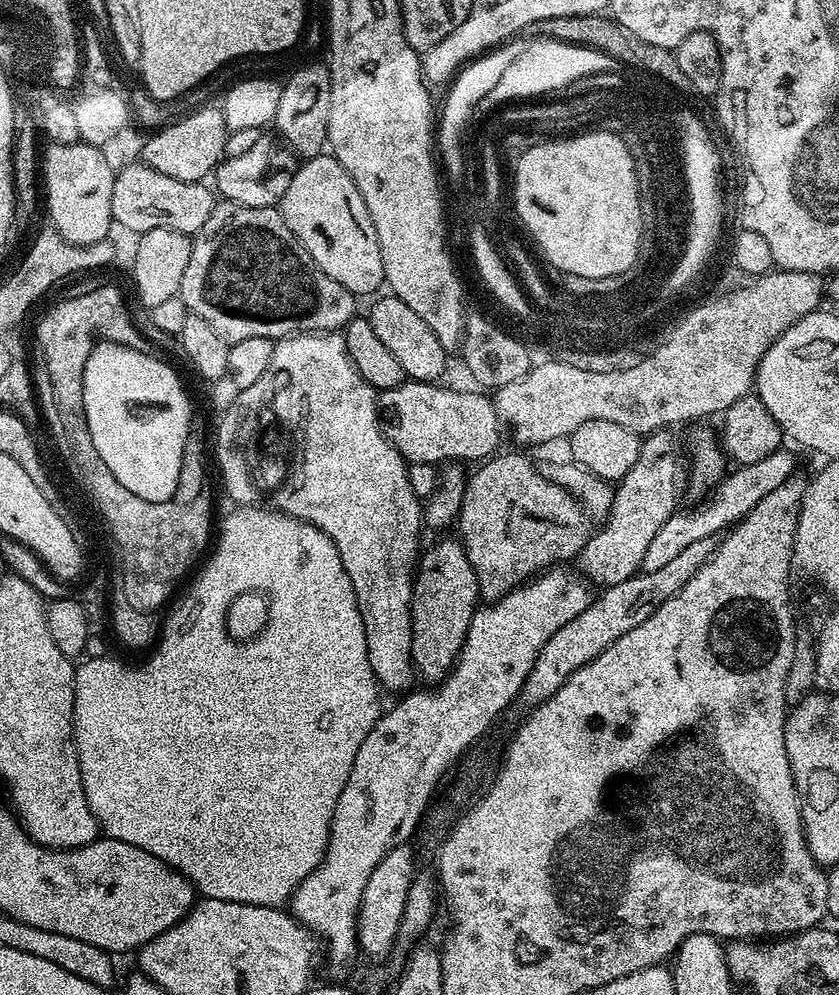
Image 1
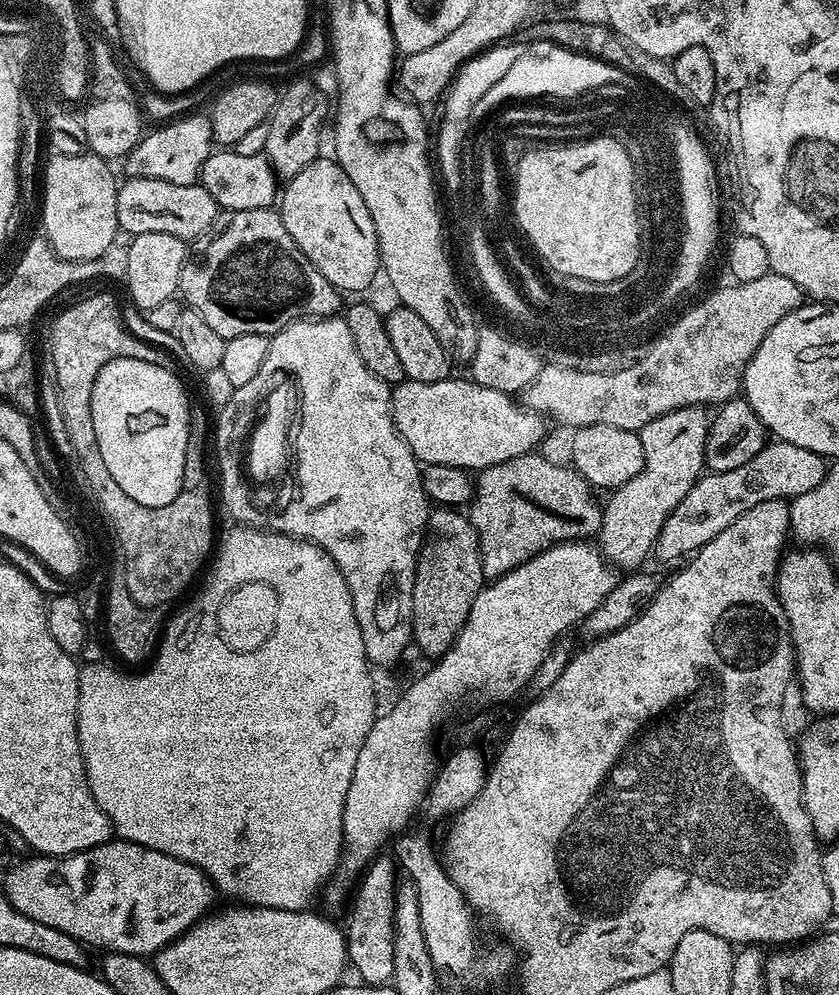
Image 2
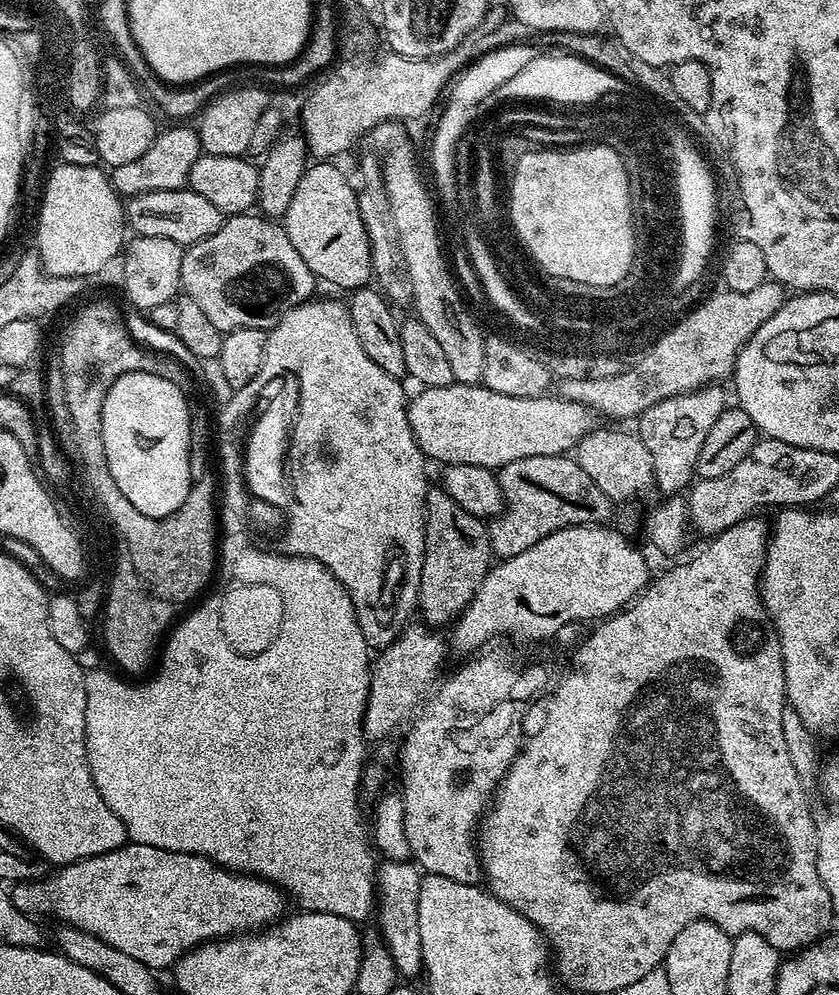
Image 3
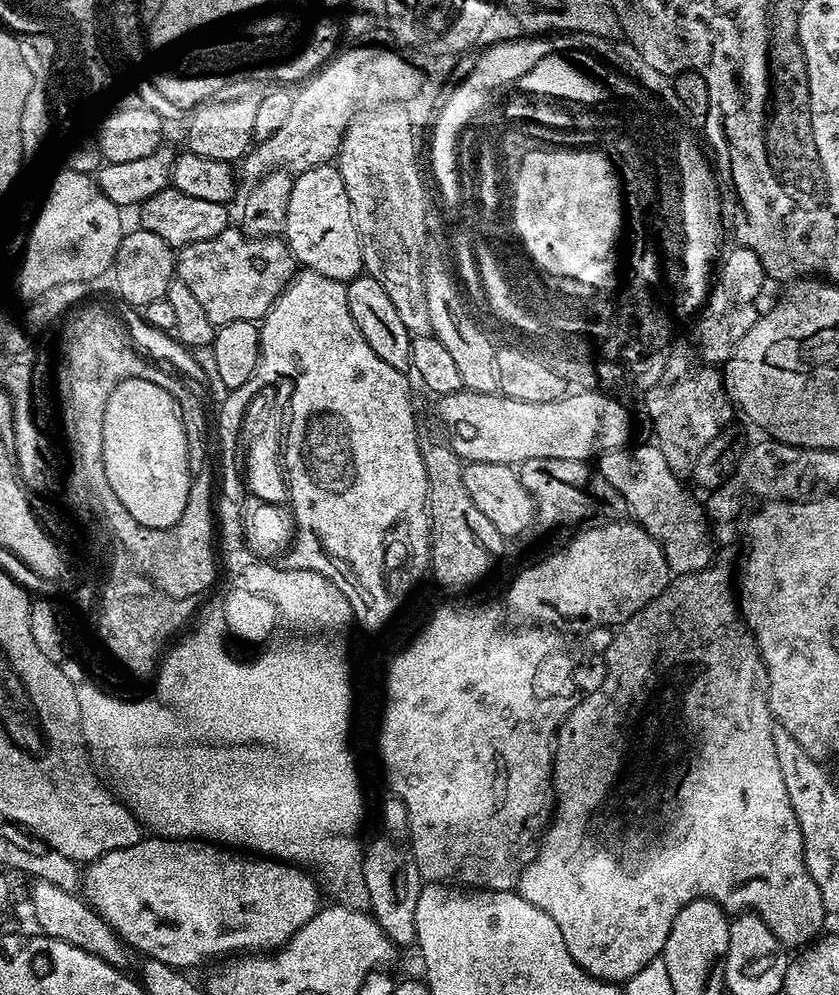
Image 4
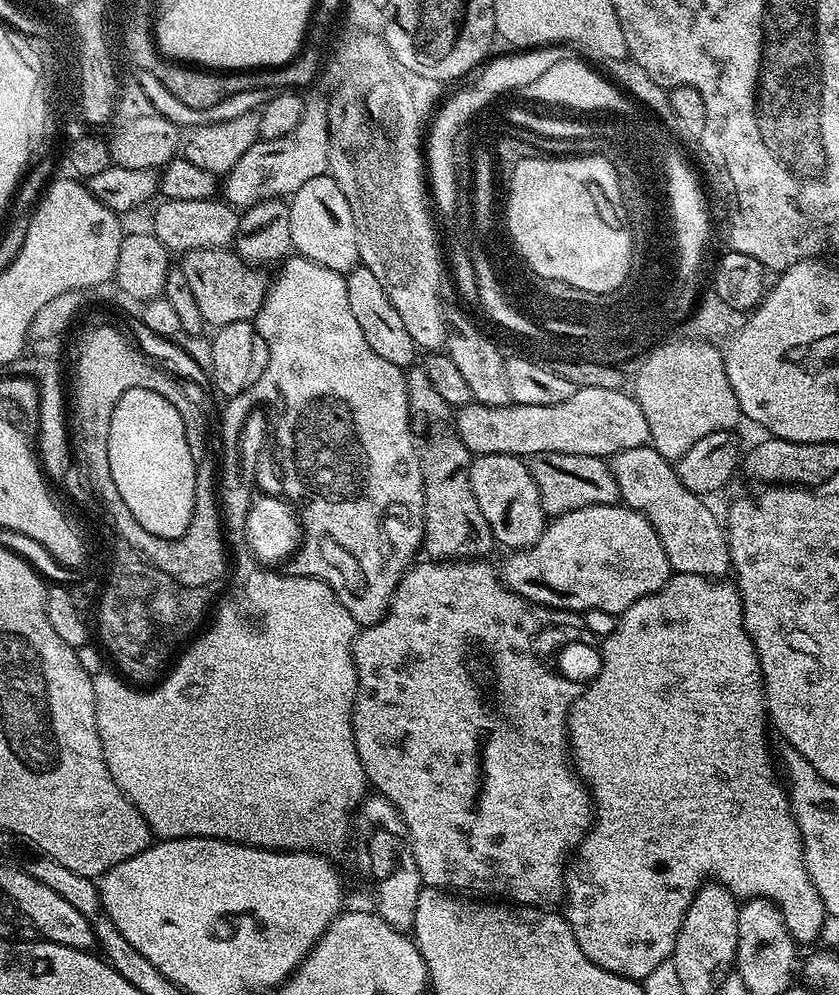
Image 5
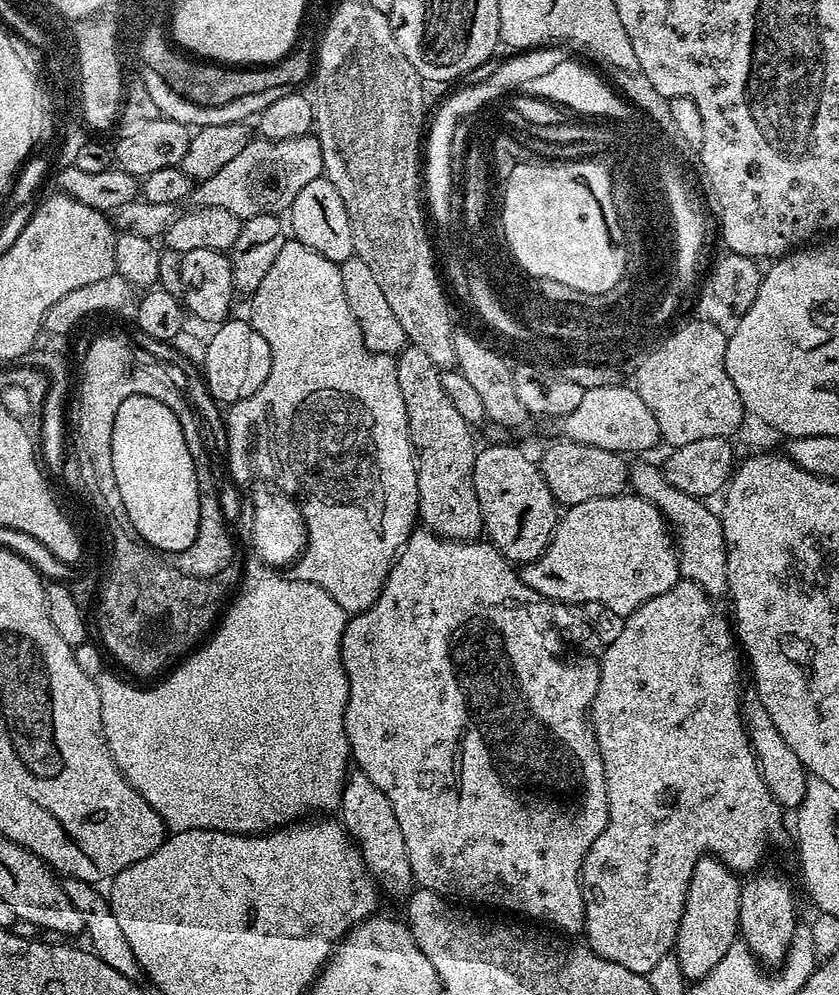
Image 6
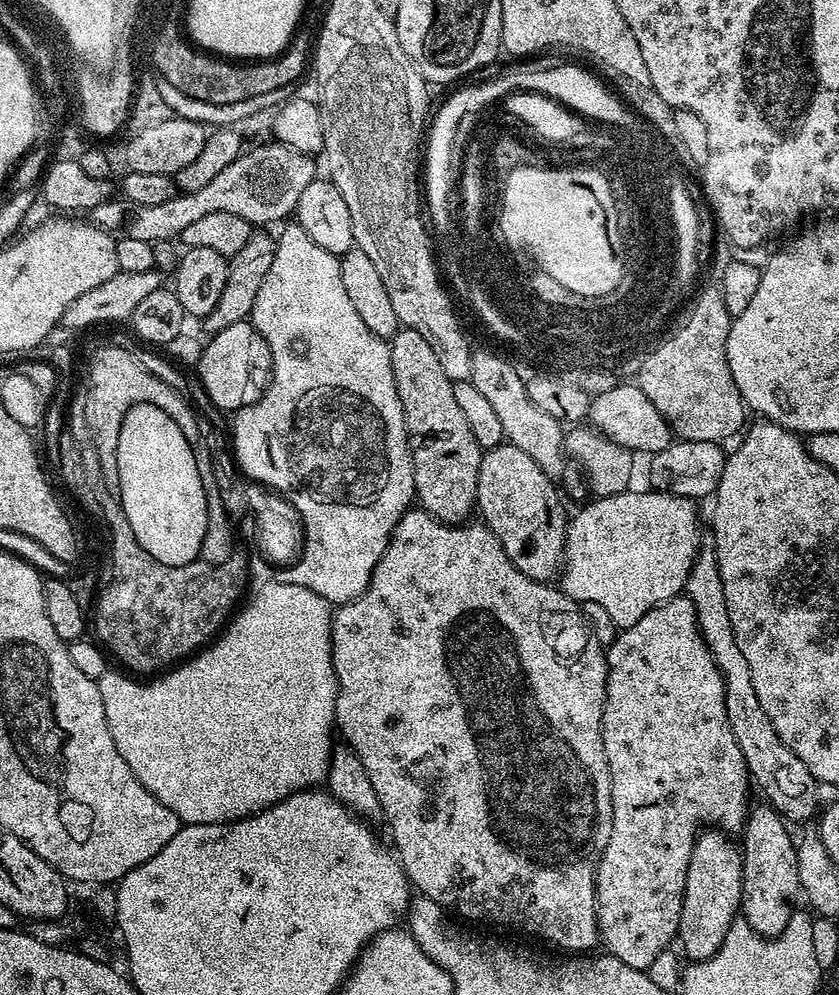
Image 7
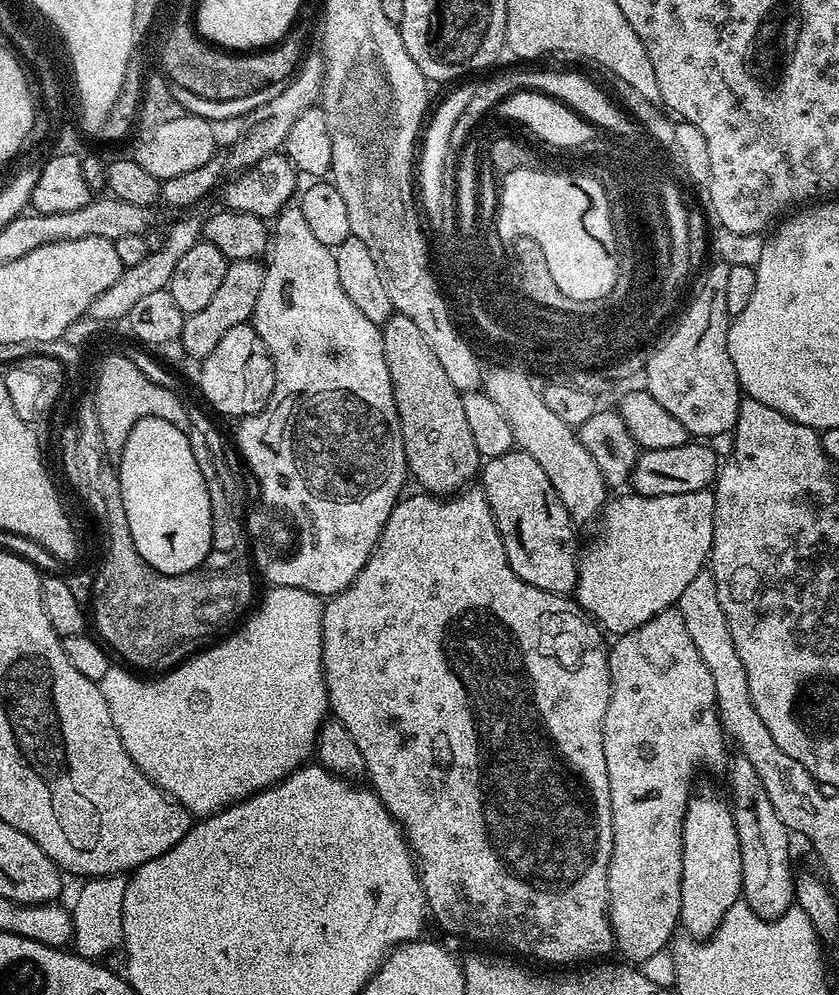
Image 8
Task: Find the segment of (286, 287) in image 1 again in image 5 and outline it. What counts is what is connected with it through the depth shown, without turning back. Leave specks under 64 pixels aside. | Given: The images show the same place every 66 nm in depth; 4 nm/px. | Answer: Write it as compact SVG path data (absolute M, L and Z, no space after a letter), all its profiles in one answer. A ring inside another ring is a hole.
M231 247L199 248L183 253L182 260L186 282L198 301L198 310L202 310L205 325L219 326L252 320L260 313L260 307L270 291L269 277L267 280L259 267L245 261L237 251Z

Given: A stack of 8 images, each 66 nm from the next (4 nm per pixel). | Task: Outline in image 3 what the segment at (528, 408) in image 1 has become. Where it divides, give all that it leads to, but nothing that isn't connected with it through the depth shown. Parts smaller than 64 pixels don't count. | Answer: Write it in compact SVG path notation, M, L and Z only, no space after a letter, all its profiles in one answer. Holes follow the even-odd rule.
M766 282L755 290L729 292L720 290L717 296L697 303L675 321L670 336L657 344L655 352L645 354L638 366L610 378L563 381L563 399L573 400L592 409L593 413L609 416L609 421L635 421L643 412L671 396L720 384L736 371L736 359L746 342L784 305L784 285Z

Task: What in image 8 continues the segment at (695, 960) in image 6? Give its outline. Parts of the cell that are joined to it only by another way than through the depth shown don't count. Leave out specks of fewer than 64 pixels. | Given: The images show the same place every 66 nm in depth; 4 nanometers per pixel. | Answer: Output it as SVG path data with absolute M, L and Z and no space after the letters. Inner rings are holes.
M693 795L688 801L688 808L684 812L684 821L682 822L682 906L680 907L679 927L684 928L689 937L693 939L707 939L714 935L718 926L726 918L726 910L730 910L730 906L734 906L741 899L742 893L742 850L738 846L738 830L734 826L734 818L732 817L732 809L727 799L719 800L716 796L699 796Z

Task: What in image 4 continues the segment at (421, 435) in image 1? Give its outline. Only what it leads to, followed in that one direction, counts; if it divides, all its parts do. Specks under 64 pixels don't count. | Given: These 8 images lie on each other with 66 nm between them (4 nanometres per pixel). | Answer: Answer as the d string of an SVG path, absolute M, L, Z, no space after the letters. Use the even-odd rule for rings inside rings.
M461 390L449 396L439 397L438 403L440 405L437 406L436 412L440 415L440 424L444 427L445 434L448 435L445 436L446 443L454 450L454 454L459 456L461 461L464 462L498 462L499 464L519 466L525 464L530 458L566 458L567 460L587 461L589 459L588 455L592 451L595 453L597 449L607 450L623 447L629 443L628 431L631 430L632 424L628 421L628 412L614 397L607 396L606 393L608 392L604 390L569 391L565 396L558 398L554 402L518 402L518 398L502 396L496 392L469 392Z

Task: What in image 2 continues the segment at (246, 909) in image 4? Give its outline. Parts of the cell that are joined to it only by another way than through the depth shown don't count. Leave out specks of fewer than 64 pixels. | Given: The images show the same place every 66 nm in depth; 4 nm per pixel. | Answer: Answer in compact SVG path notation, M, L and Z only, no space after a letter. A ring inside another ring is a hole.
M113 838L102 846L94 846L90 850L76 852L72 856L58 857L32 854L29 857L29 860L24 860L21 864L14 865L15 863L13 863L7 869L9 872L4 876L2 891L10 898L12 908L26 914L26 918L34 918L34 922L42 922L46 926L54 926L54 930L62 930L62 934L70 934L70 938L80 941L85 946L93 944L94 947L104 948L103 950L108 952L121 952L131 956L152 958L157 952L161 952L171 940L177 940L182 933L190 930L199 920L203 920L205 916L209 915L210 909L213 907L213 905L211 906L212 896L214 897L212 881L209 880L206 873L198 870L198 866L194 866L190 862L182 862L170 854L162 854L158 850L150 850L146 846L138 846L129 840Z

